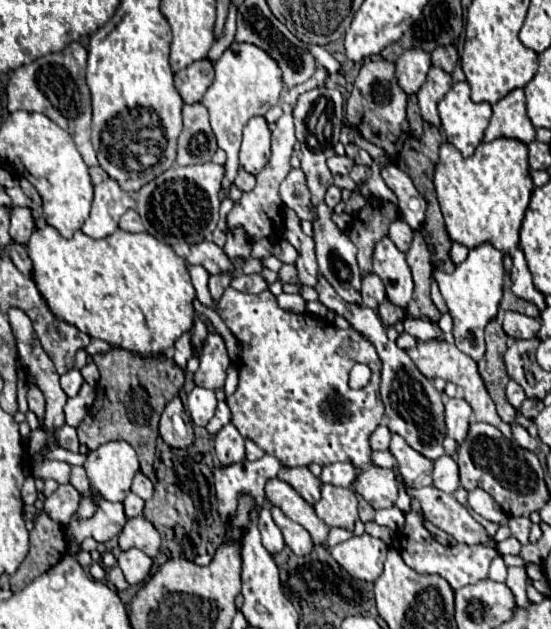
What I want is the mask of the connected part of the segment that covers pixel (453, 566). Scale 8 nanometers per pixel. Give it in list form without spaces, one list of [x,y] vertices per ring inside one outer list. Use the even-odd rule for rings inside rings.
[[[413,511],[405,515],[407,523],[403,527],[401,533],[401,557],[403,561],[415,569],[417,573],[429,573],[429,575],[439,575],[443,577],[453,589],[477,583],[481,579],[487,577],[487,569],[493,557],[497,557],[497,549],[493,547],[469,547],[465,543],[457,543],[457,545],[441,545],[425,527],[423,527],[423,519],[419,515],[415,515]]]

